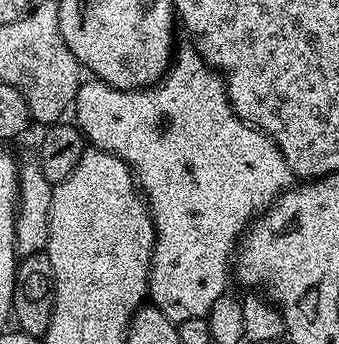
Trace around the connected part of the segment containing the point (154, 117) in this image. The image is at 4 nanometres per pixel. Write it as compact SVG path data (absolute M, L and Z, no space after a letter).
M193 47L180 48L174 54L173 64L162 78L154 85L148 85L145 89L115 89L112 85L106 85L98 79L87 79L80 84L75 92L73 102L74 124L79 126L84 138L94 148L112 153L122 159L135 174L135 180L147 202L147 208L151 211L153 227L155 228L155 246L151 256L151 270L149 271L149 283L147 292L150 304L165 315L165 319L176 323L194 317L206 317L209 307L213 307L213 299L221 299L228 292L227 277L233 273L233 254L238 246L239 238L247 232L252 220L259 216L264 209L271 206L272 201L285 189L292 188L293 174L290 167L285 163L281 151L275 146L274 141L261 129L255 128L242 121L233 111L231 101L227 97L227 86L224 78L216 70L212 69L203 57Z

